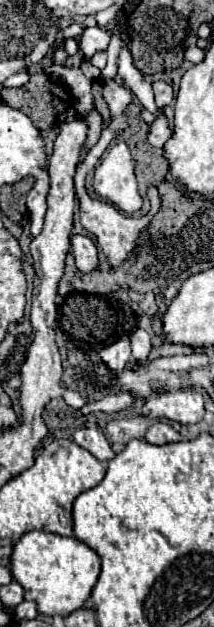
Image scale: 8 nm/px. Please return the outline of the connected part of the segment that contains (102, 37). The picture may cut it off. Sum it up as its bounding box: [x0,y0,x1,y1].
[80,26,110,58]

